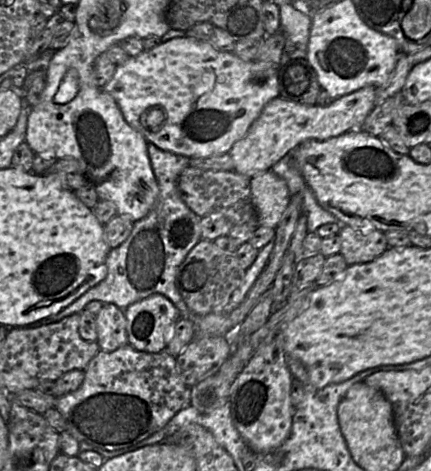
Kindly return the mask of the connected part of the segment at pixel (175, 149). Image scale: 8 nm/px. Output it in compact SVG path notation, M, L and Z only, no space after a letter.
M191 37L173 38L159 44L148 51L143 51L135 57L116 67L112 79L102 88L116 101L125 121L138 131L149 143L159 149L188 158L205 158L229 153L235 142L241 139L253 122L259 117L265 105L274 98L279 97L278 70L280 63L250 61L246 62L234 53L219 52L209 44Z

